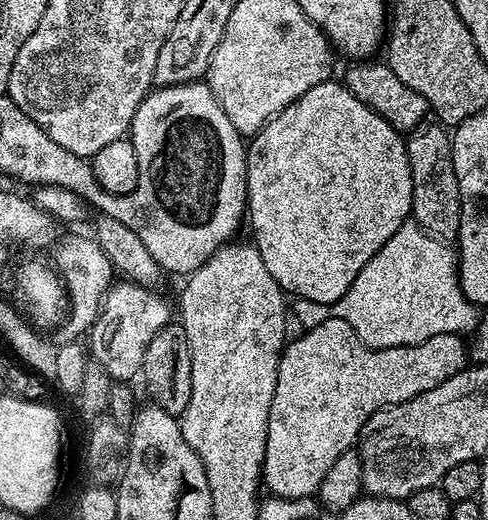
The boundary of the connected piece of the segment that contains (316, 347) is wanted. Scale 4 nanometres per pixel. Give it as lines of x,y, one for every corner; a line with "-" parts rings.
329,315
321,325
299,334
301,336
293,344
291,341
280,354
278,378
268,415
262,473
263,487
271,495
287,500
306,500
319,493
326,470
330,470
330,466
334,466
338,458
353,451
368,417
381,408
391,408
392,405
406,402
426,390
434,390
434,386
458,374
466,364
465,341
454,333
438,334
418,345
370,349
356,339
354,330
342,318

